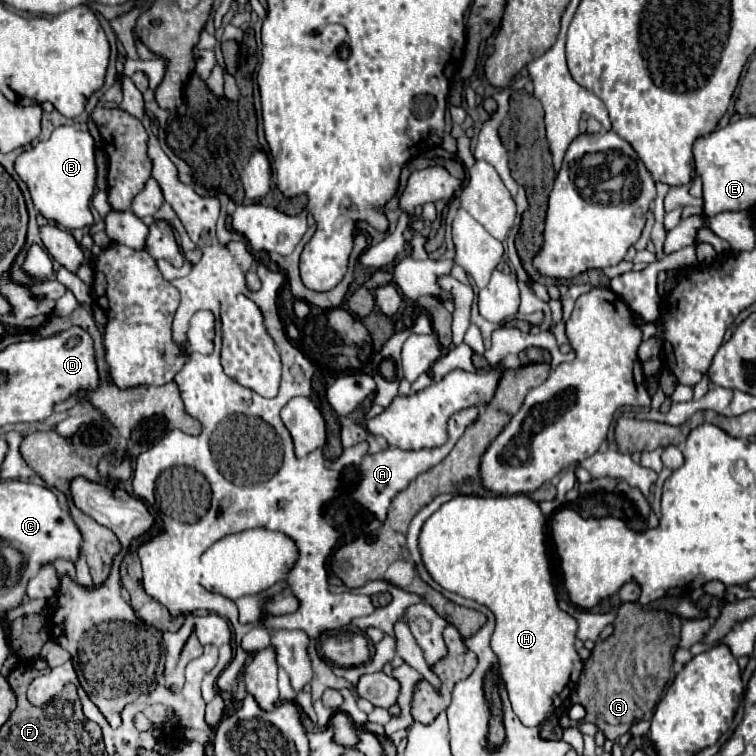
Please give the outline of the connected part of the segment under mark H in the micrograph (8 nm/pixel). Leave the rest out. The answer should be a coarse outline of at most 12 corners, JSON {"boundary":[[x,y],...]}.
{"boundary":[[455,496],[423,564],[491,608],[517,718],[575,690],[545,516],[529,496]]}

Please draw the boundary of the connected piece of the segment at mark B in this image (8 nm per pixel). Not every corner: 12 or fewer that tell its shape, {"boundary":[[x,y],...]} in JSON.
{"boundary":[[57,126],[15,160],[35,210],[93,224],[95,142]]}

